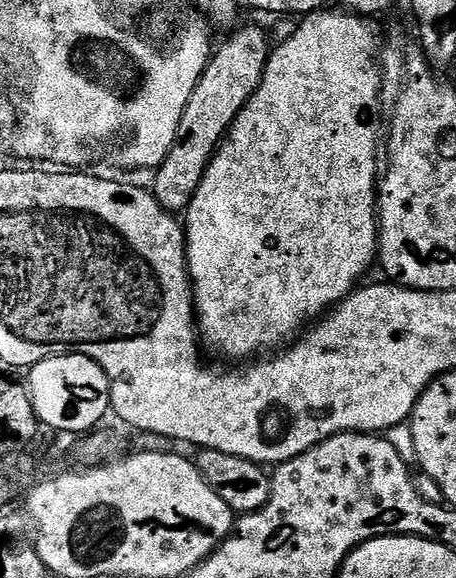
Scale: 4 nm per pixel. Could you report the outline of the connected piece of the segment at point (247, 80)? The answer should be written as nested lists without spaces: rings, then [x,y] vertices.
[[[245,26],[239,29],[220,49],[214,51],[205,71],[190,95],[181,116],[177,137],[161,166],[154,171],[151,191],[166,212],[184,213],[200,185],[216,149],[222,143],[237,114],[244,108],[264,74],[270,56],[271,42],[263,29]]]

